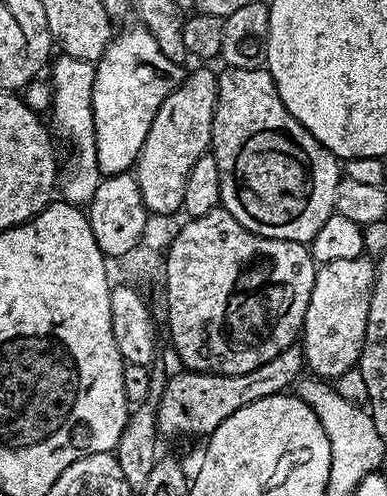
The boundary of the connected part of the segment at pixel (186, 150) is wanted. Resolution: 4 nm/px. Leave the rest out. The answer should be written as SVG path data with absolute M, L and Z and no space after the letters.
M211 67L199 68L203 69L195 69L192 73L190 70L184 76L183 84L161 103L149 127L149 135L145 135L145 143L139 149L139 160L133 166L133 176L141 187L141 199L148 214L160 213L167 217L182 210L185 179L189 179L193 163L210 150L219 79L216 70L207 69Z

